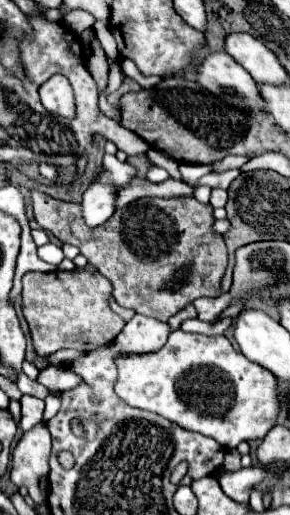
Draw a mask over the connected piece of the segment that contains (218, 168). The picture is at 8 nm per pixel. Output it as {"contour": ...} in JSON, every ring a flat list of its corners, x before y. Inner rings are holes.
{"contour":[[227,156,223,162,215,162,215,172,223,172,229,168,241,168,245,162,249,162,247,156]]}

